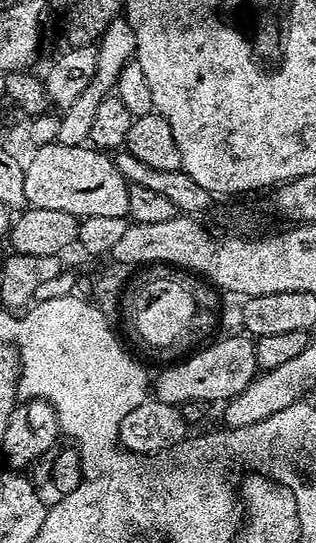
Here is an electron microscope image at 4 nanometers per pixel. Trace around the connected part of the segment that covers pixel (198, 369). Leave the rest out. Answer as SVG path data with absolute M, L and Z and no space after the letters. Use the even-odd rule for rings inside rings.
M217 337L211 344L189 353L183 360L168 364L168 367L157 378L155 375L155 401L165 402L171 406L180 406L181 403L190 400L223 404L228 399L238 396L252 383L252 379L258 373L256 343L251 337L243 337Z

